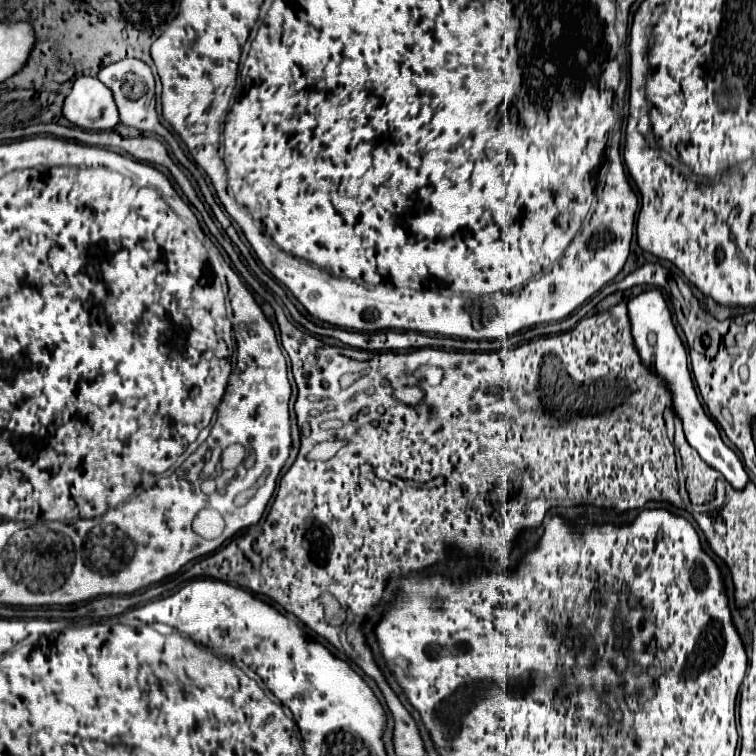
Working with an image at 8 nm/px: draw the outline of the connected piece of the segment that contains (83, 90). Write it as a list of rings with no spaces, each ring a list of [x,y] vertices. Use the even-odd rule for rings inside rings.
[[[79,76],[63,102],[63,116],[83,130],[111,130],[119,124],[113,94],[97,78]]]

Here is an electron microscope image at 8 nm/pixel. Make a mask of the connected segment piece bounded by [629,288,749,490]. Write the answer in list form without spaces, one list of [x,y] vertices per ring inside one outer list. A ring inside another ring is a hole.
[[[653,288],[653,290],[647,290],[639,296],[635,296],[633,300],[629,300],[629,318],[631,318],[631,326],[633,326],[635,346],[639,350],[643,364],[649,366],[651,370],[655,370],[657,374],[661,374],[669,382],[669,390],[673,392],[673,408],[677,412],[677,416],[683,420],[683,430],[685,430],[687,442],[699,452],[699,456],[711,468],[719,470],[735,490],[745,488],[745,484],[749,482],[749,474],[747,474],[741,458],[729,446],[723,444],[715,422],[705,414],[705,410],[697,398],[697,390],[693,386],[693,378],[689,374],[689,366],[687,366],[687,348],[673,324],[671,310],[669,310],[667,300],[661,294],[661,290]]]

